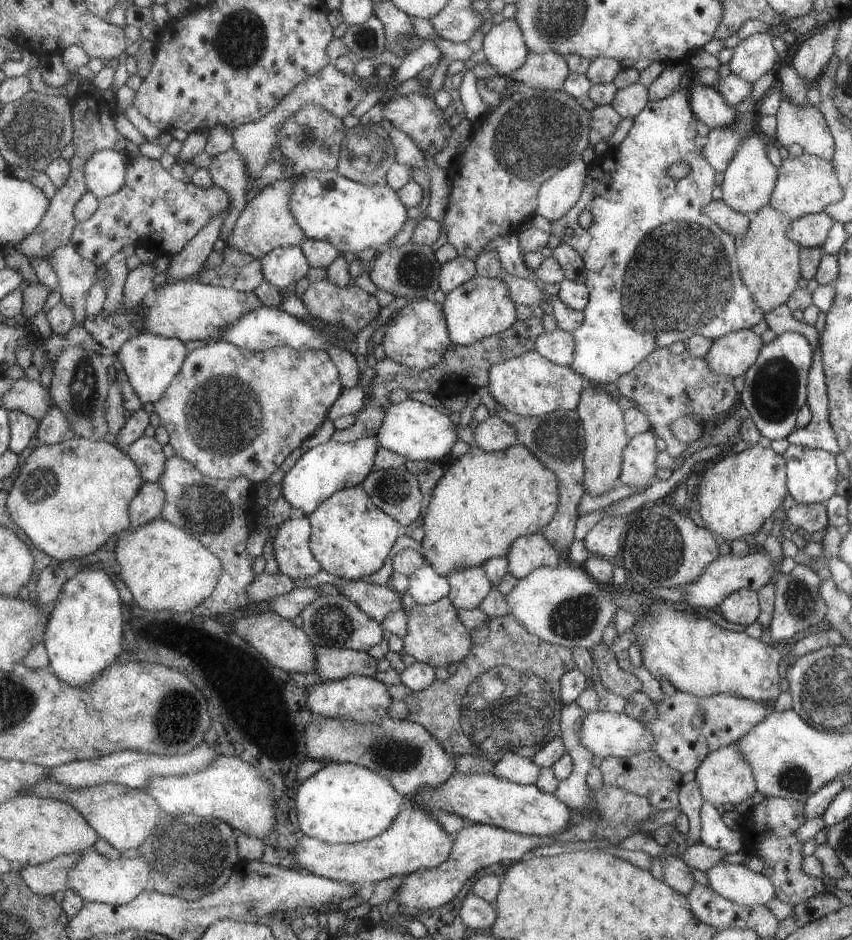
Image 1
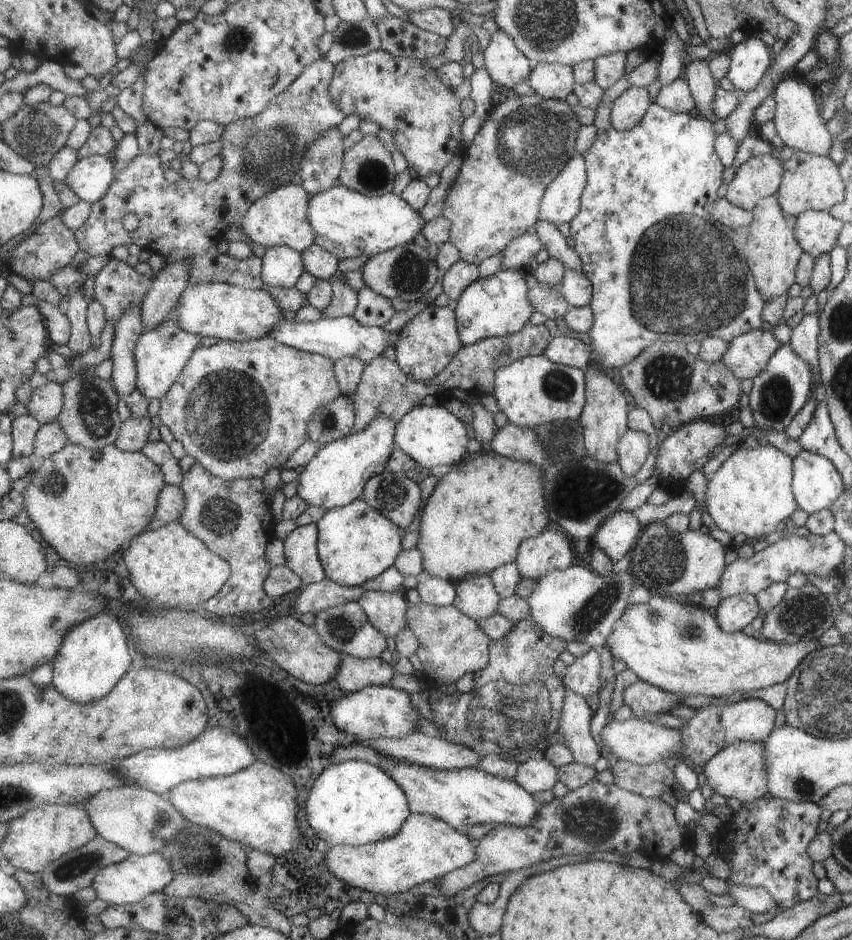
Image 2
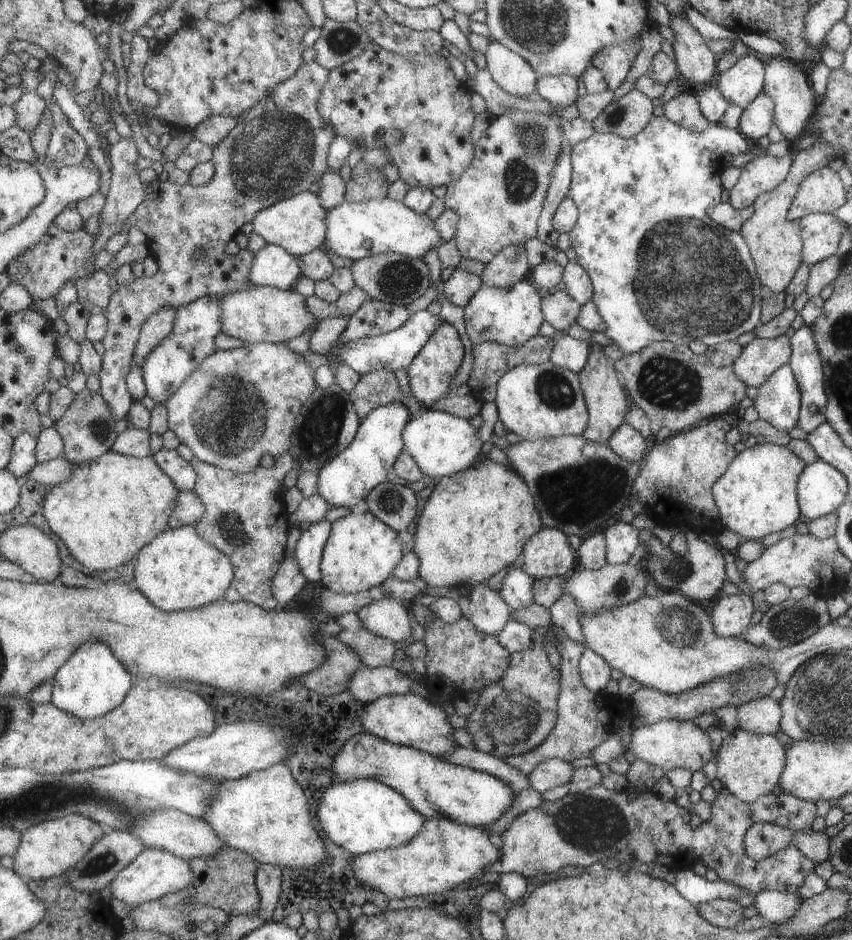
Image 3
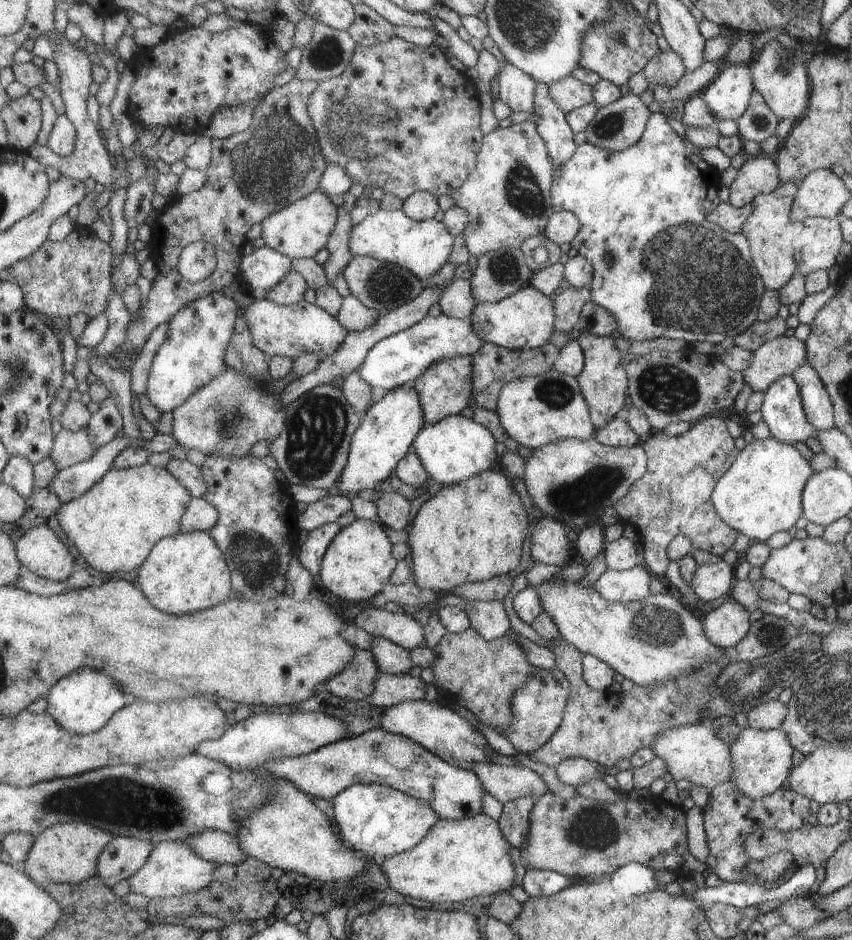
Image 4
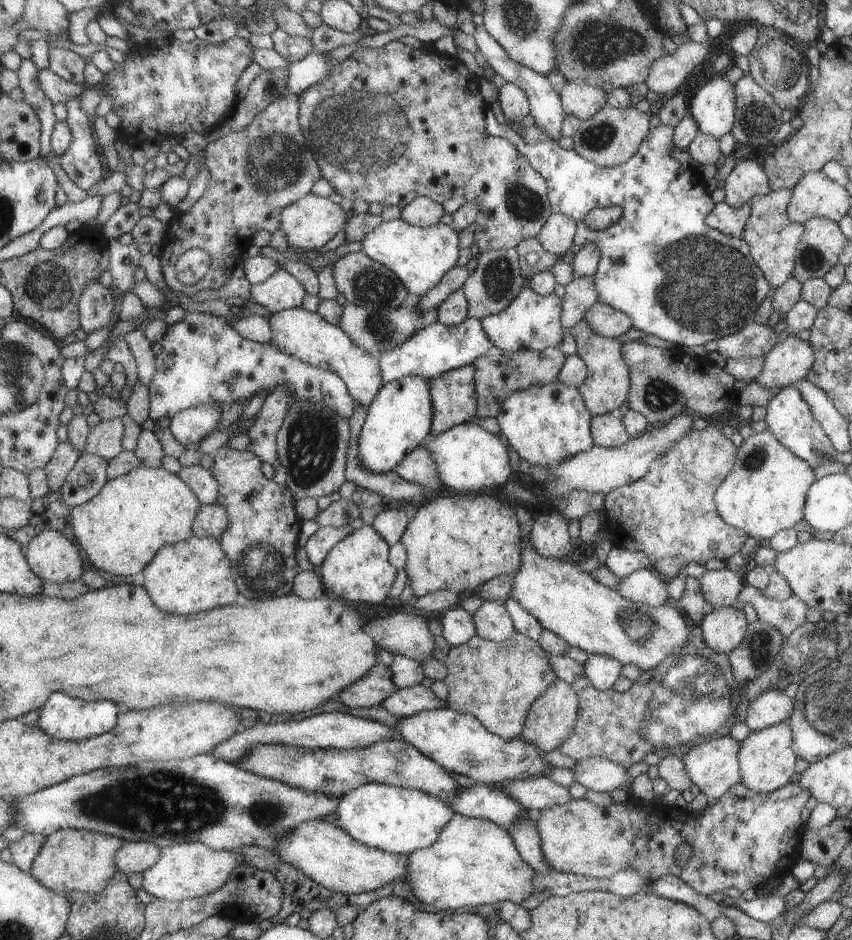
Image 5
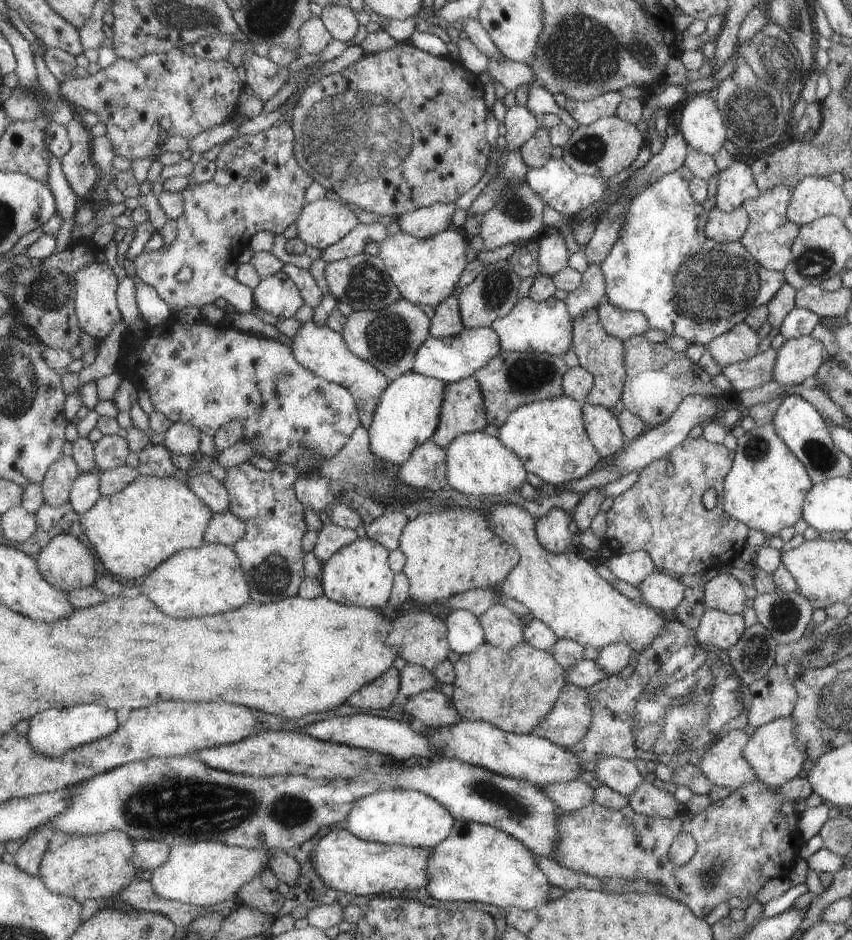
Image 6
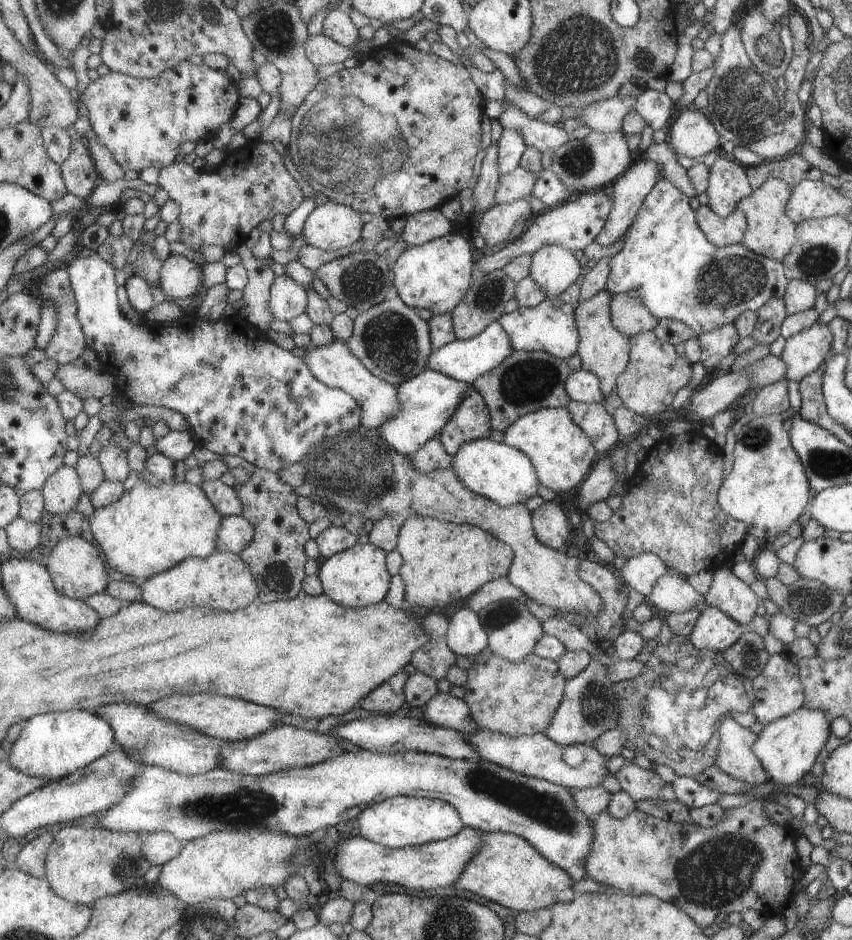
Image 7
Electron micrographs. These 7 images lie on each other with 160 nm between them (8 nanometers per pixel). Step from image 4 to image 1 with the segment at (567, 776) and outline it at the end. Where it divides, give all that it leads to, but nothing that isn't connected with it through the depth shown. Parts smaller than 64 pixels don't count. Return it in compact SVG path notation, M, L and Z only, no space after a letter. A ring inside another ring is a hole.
M510 752L502 753L500 758L492 759L492 762L494 767L491 773L520 785L533 785L541 768L529 757Z

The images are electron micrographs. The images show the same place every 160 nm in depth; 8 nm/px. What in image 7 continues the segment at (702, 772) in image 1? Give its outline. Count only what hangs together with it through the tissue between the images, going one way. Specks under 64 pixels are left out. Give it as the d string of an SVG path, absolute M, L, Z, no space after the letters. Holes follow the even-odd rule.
M797 708L791 714L777 718L763 726L752 745L753 756L763 766L767 780L781 785L799 784L799 778L809 772L815 756L824 748L829 737L830 724L821 710Z

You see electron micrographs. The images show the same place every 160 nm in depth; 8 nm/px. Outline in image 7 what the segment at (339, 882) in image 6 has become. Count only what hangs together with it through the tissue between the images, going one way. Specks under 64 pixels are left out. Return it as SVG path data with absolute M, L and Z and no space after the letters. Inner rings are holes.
M464 827L456 835L443 840L424 843L416 847L386 848L361 837L339 840L335 844L333 864L341 880L349 880L361 888L373 884L397 884L407 890L429 892L437 887L453 884L464 871L465 864L479 850L479 831Z

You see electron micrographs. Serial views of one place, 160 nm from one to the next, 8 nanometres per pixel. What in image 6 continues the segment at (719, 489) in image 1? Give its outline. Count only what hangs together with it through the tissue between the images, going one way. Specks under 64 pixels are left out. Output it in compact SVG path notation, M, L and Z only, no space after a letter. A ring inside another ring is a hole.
M772 422L762 425L753 425L736 440L731 470L725 475L722 494L722 509L735 520L741 521L747 528L754 528L765 534L769 539L776 536L785 527L801 518L801 502L804 502L809 488L812 488L812 479L800 460L791 449L781 440Z

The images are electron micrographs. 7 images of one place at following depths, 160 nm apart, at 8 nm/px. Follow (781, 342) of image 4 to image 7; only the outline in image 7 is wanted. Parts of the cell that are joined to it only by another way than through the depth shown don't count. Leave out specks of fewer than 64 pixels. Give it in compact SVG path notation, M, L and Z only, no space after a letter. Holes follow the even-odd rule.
M817 322L788 337L781 354L786 364L784 378L801 381L807 374L814 372L826 360L831 344L829 326Z

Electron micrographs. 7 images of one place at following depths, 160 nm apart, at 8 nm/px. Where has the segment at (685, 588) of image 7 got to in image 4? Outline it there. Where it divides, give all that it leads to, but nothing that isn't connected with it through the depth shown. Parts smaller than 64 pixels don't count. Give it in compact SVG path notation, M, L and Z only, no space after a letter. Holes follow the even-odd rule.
M643 565L622 571L605 569L592 587L605 600L624 603L644 599L649 593L649 574Z

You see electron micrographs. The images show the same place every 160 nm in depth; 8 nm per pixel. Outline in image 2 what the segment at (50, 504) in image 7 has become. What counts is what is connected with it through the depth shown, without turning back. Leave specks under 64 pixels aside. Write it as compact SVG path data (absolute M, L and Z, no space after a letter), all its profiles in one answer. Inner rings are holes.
M91 366L81 373L71 374L64 383L64 410L59 415L59 424L69 437L69 442L88 449L102 449L118 439L122 422L117 404L120 396L109 378L96 376L96 367Z

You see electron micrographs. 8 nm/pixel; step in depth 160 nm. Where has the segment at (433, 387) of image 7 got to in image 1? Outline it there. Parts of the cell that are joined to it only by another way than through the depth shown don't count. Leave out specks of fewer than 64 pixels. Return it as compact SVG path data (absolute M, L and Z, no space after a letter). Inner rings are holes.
M376 434L348 443L327 441L313 447L305 452L285 474L282 494L294 506L297 513L309 516L337 491L361 484L373 470L374 457L379 447Z

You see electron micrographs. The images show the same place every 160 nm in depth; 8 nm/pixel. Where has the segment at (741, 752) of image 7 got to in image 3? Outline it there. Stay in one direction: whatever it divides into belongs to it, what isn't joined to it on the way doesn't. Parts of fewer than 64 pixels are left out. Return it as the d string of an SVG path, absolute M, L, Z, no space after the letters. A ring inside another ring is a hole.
M675 719L657 721L650 725L643 724L634 728L626 750L632 752L637 759L661 767L664 771L685 768L692 773L701 770L701 767L714 757L706 732L703 732L693 721Z

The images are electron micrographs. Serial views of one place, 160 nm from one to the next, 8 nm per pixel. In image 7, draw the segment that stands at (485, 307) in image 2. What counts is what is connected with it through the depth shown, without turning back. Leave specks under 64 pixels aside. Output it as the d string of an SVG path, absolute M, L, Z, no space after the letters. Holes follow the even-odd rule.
M545 297L534 307L518 306L512 312L502 314L496 321L508 334L512 351L544 351L563 361L576 354L579 330L575 328L573 308L557 297Z

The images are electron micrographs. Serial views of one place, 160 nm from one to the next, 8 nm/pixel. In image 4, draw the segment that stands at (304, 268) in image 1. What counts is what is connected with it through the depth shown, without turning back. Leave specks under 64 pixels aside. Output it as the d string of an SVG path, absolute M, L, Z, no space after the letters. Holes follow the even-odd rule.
M265 246L243 256L241 261L243 286L247 286L249 290L269 290L293 270L294 259L277 249Z

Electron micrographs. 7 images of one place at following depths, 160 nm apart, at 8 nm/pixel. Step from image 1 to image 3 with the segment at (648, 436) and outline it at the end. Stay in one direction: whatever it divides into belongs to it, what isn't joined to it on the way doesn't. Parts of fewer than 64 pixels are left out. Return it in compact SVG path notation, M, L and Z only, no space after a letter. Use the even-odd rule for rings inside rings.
M620 424L610 436L606 445L627 462L643 460L647 452L648 442L637 429L631 425Z

